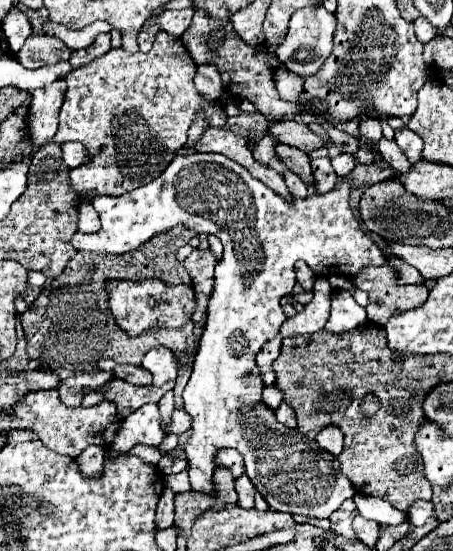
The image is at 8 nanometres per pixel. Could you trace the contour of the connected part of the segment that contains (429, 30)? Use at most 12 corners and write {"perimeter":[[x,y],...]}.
{"perimeter":[[415,20],[415,34],[425,44],[437,36],[427,20]]}

